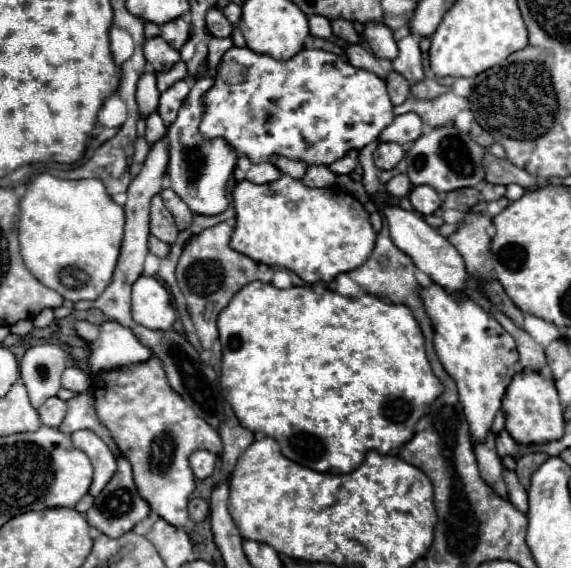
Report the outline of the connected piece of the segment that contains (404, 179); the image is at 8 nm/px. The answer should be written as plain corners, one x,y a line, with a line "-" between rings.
401,173
401,175
395,175
393,179
389,179
387,183
387,191
389,191
389,195
393,195
393,197
405,197
405,195
409,195
409,191
411,191
411,181
409,181
409,177
405,175
405,173

